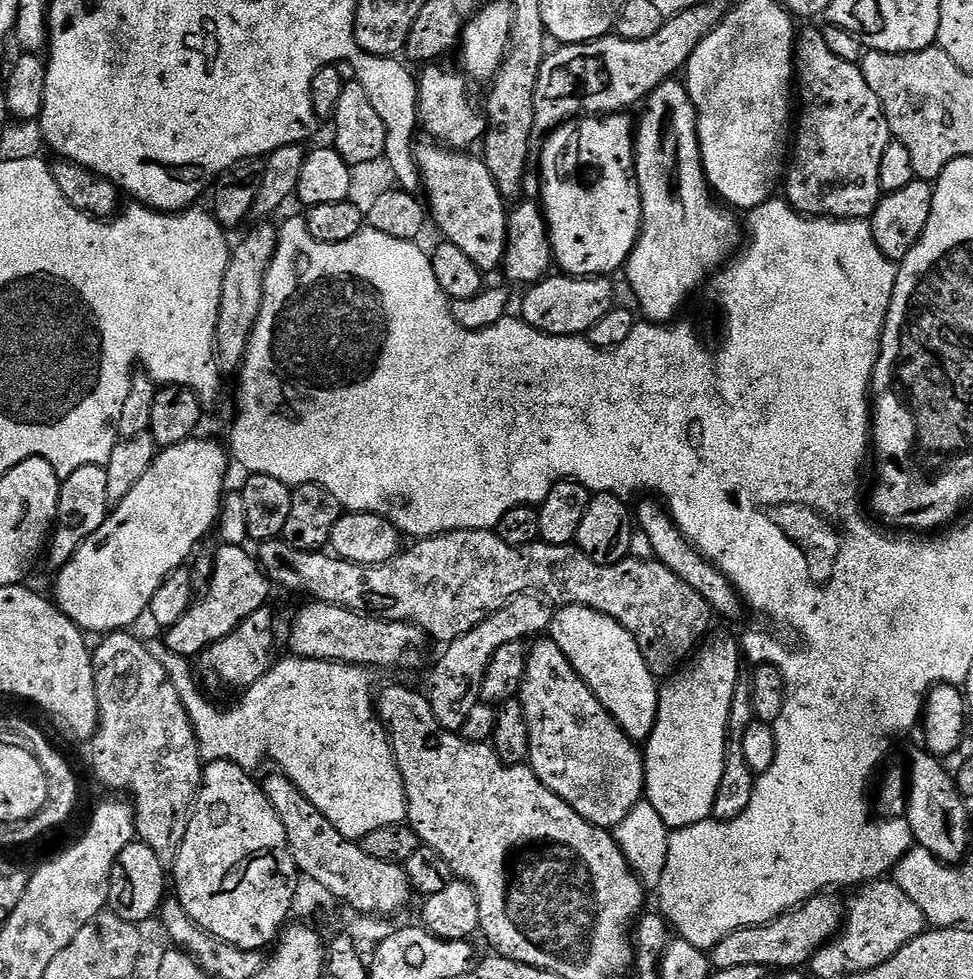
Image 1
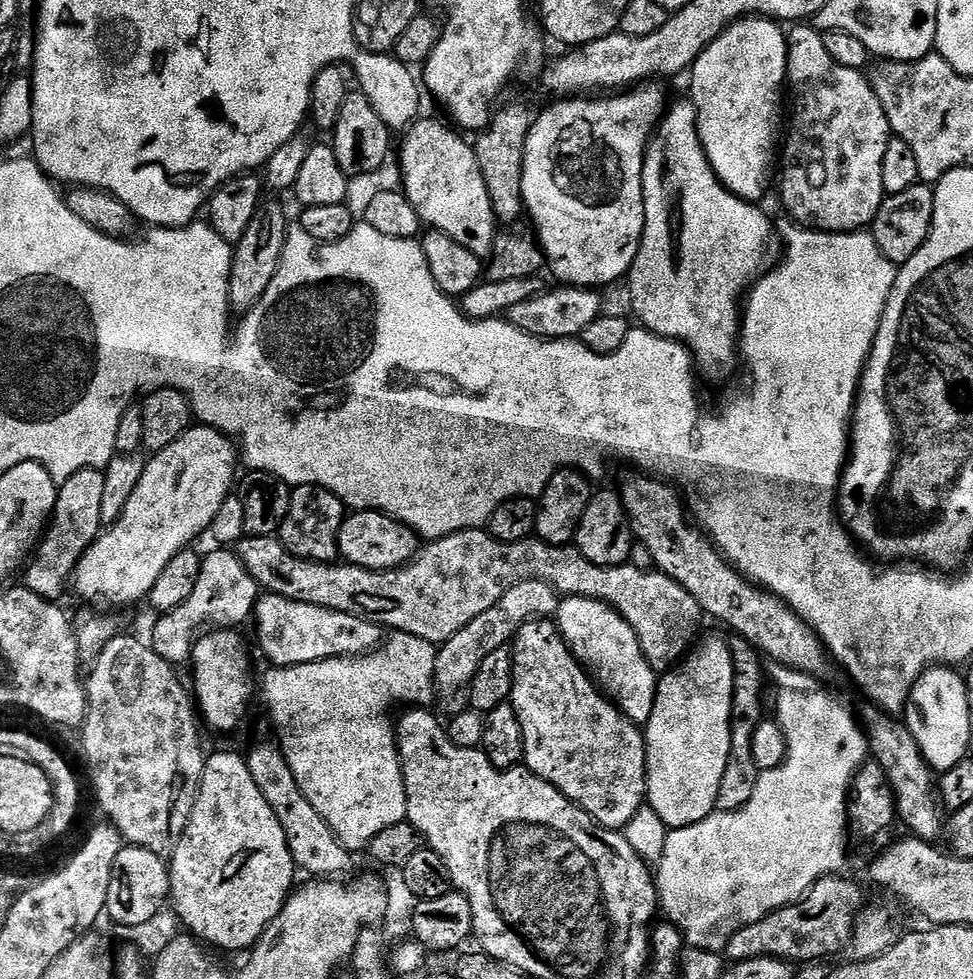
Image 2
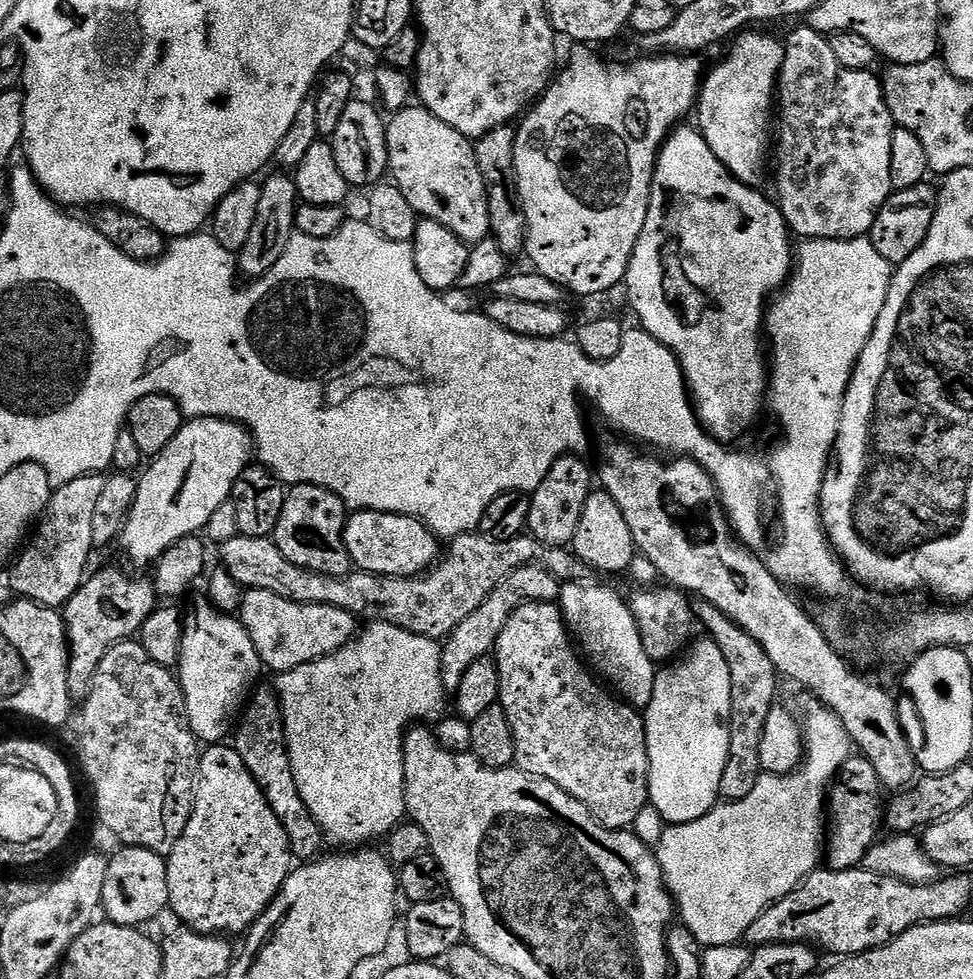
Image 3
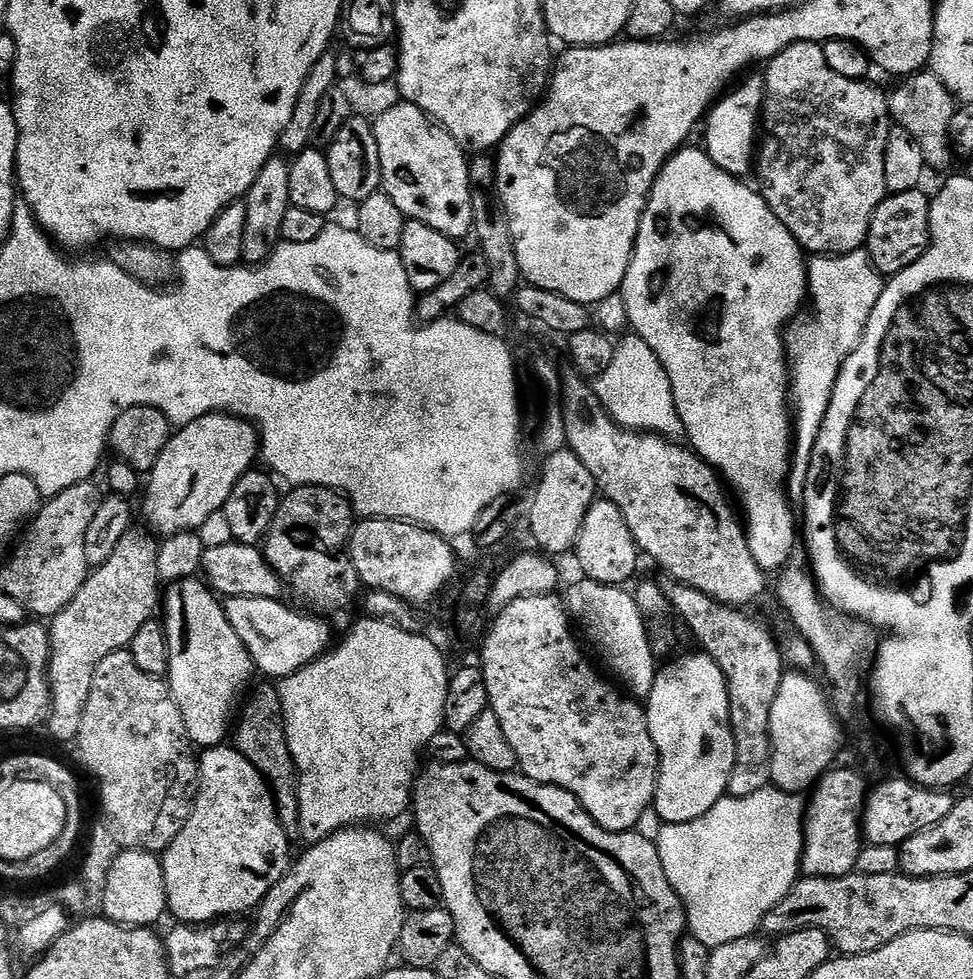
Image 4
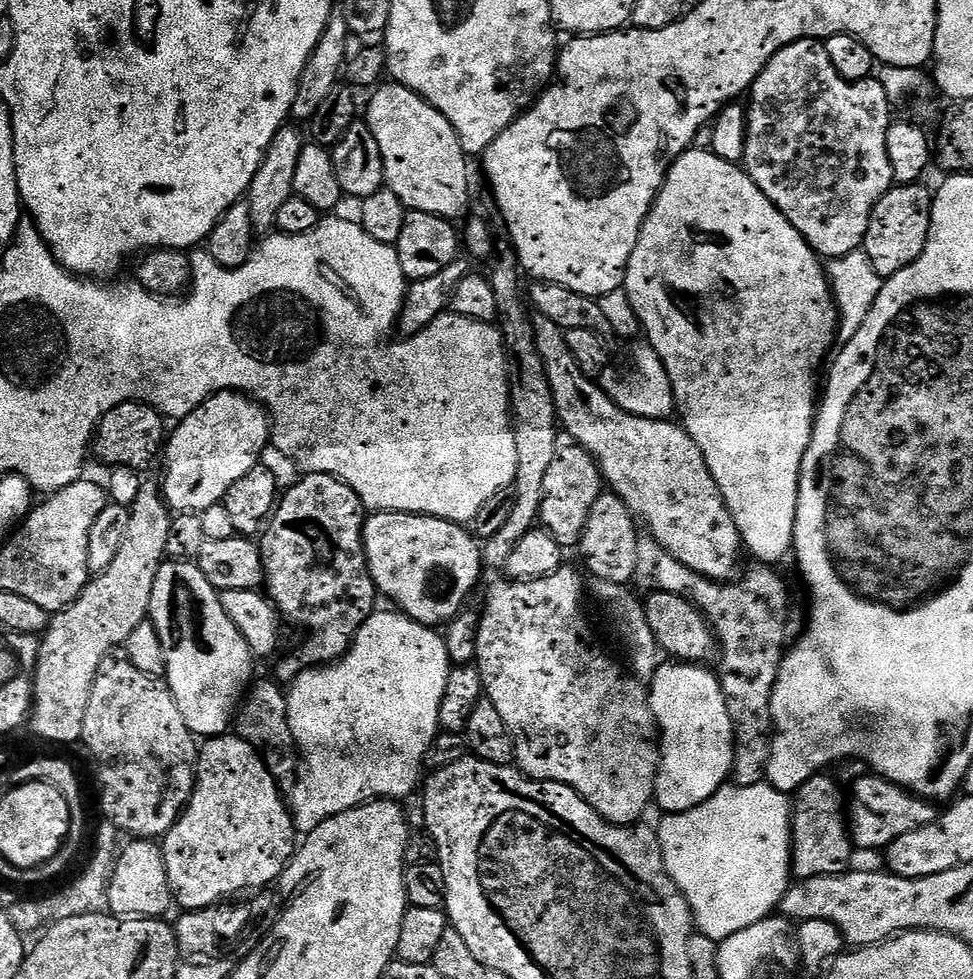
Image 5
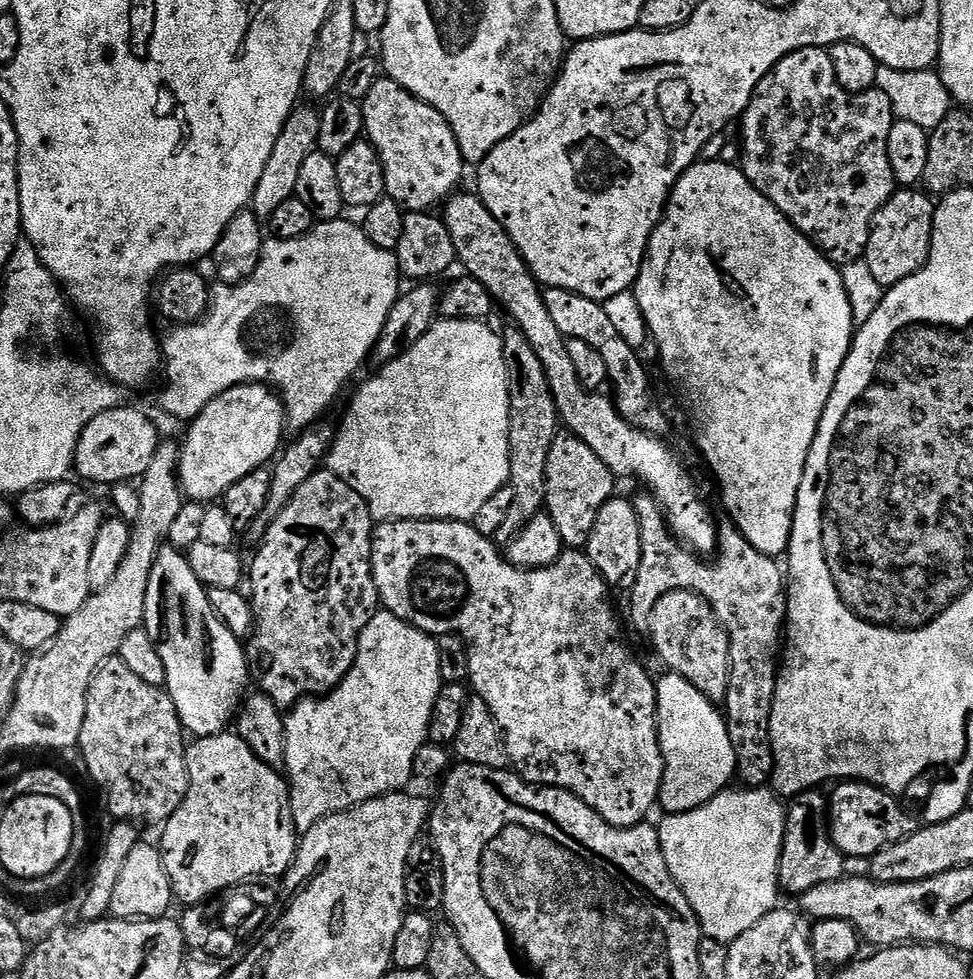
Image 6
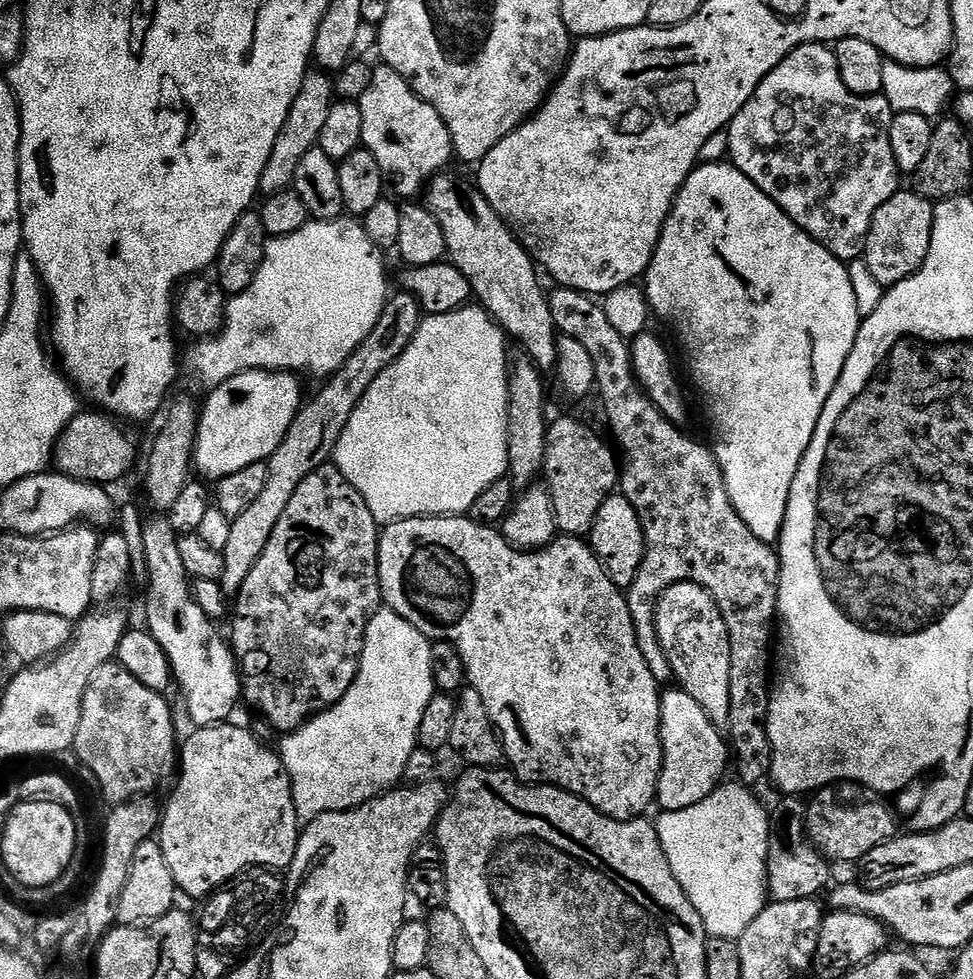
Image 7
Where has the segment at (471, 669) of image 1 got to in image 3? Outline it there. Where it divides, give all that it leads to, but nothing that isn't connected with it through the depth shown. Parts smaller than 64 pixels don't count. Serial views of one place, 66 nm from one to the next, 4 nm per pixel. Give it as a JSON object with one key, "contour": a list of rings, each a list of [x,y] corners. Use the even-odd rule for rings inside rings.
{"contour":[[[535,563],[525,564],[524,567],[514,570],[500,583],[498,587],[443,641],[440,650],[440,661],[442,662],[442,682],[444,691],[455,694],[462,686],[462,678],[478,662],[478,658],[489,655],[495,649],[498,638],[504,632],[504,628],[510,622],[510,618],[523,604],[551,604],[559,601],[561,581],[557,580],[547,568],[537,566]]]}

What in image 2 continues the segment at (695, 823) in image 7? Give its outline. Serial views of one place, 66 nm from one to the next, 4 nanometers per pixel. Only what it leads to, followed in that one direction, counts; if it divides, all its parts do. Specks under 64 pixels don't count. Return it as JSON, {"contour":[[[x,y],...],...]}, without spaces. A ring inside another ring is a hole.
{"contour":[[[773,663],[770,668],[770,680],[771,683],[772,680],[776,683],[776,688],[780,691],[776,696],[776,713],[774,713],[774,719],[780,725],[780,732],[784,735],[785,749],[780,763],[775,768],[765,768],[761,771],[758,787],[750,797],[750,802],[746,802],[746,806],[742,806],[742,810],[715,811],[702,822],[691,824],[685,828],[671,829],[666,838],[666,850],[662,850],[662,858],[654,876],[658,904],[663,915],[664,912],[668,915],[665,916],[667,923],[678,926],[678,930],[691,947],[701,948],[707,952],[723,953],[724,947],[730,942],[730,938],[738,930],[742,930],[742,926],[758,922],[770,913],[800,900],[823,876],[835,876],[845,871],[844,859],[848,856],[848,840],[850,841],[850,789],[852,779],[855,778],[856,771],[865,764],[870,756],[865,729],[857,717],[856,720],[852,717],[851,710],[838,697],[831,696],[816,681],[819,679],[815,675],[787,668],[784,664]]]}

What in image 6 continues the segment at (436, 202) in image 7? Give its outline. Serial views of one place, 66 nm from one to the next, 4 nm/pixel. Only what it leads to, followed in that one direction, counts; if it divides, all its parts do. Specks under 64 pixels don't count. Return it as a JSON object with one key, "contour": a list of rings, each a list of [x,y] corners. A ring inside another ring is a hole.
{"contour":[[[460,190],[449,196],[442,208],[442,219],[454,238],[459,267],[464,267],[461,269],[467,275],[478,278],[478,282],[482,282],[482,286],[486,286],[486,290],[492,295],[493,301],[508,311],[508,316],[512,319],[509,321],[522,329],[526,338],[530,338],[534,354],[538,354],[546,369],[546,382],[550,382],[550,394],[554,394],[561,425],[582,438],[582,442],[586,442],[586,446],[590,446],[590,450],[594,450],[594,454],[598,454],[598,458],[606,462],[613,476],[633,476],[634,479],[641,480],[648,487],[645,489],[660,504],[672,535],[681,544],[697,554],[713,553],[719,545],[719,531],[715,522],[712,522],[710,512],[700,497],[700,488],[696,485],[695,478],[688,473],[683,458],[672,452],[667,439],[654,436],[651,432],[643,432],[629,420],[622,419],[611,395],[582,386],[578,370],[574,370],[574,361],[570,358],[568,340],[546,311],[541,285],[532,277],[532,271],[520,257],[510,234],[500,225],[498,218],[490,214],[479,195],[464,191]]]}

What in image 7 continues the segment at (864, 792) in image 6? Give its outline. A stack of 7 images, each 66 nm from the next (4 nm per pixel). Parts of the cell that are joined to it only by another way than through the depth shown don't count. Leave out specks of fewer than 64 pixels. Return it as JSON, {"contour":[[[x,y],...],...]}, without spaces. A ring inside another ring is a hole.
{"contour":[[[832,786],[819,789],[814,796],[816,801],[811,801],[808,810],[808,838],[829,861],[840,861],[844,866],[859,862],[874,850],[874,846],[882,846],[901,835],[900,820],[890,805],[880,801],[883,799],[872,798],[876,800],[851,808],[836,797],[836,790]]]}

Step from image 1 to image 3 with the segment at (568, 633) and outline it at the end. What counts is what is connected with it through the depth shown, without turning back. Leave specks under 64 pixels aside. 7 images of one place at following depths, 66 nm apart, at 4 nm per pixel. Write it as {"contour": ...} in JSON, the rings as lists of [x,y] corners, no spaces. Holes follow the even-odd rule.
{"contour":[[[564,582],[560,586],[558,607],[564,613],[569,633],[582,652],[584,647],[583,655],[590,664],[592,659],[591,667],[633,708],[643,710],[654,694],[658,668],[650,654],[646,654],[638,622],[623,595],[620,597],[614,589],[603,588],[600,584],[584,583]]]}

